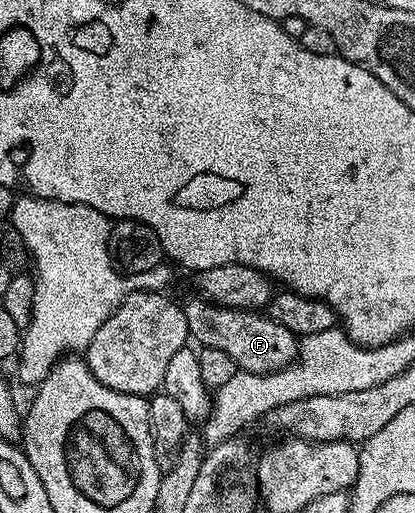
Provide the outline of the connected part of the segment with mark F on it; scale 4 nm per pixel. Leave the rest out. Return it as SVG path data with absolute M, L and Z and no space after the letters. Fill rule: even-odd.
M202 298L184 303L182 309L190 339L196 340L196 345L216 348L229 354L236 369L257 374L276 372L292 363L299 355L297 337L285 330L281 322L273 322L262 311L226 308Z

